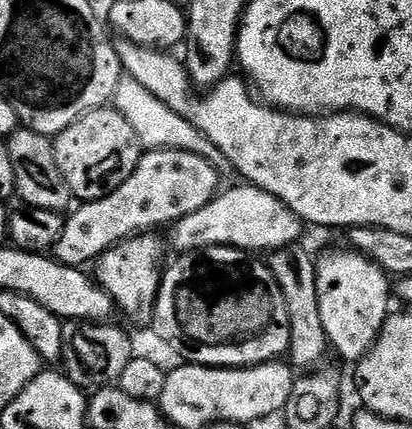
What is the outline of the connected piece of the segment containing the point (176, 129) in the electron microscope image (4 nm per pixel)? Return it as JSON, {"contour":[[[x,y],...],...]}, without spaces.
{"contour":[[[128,75],[121,77],[114,93],[113,107],[119,110],[120,114],[131,124],[132,130],[140,139],[144,150],[175,149],[187,151],[189,154],[199,155],[200,158],[207,159],[207,163],[215,167],[220,178],[225,179],[225,177],[234,176],[233,164],[223,155],[223,151],[219,147],[215,147],[189,120],[178,115],[177,112],[171,111],[157,96],[151,95],[134,77]]]}

